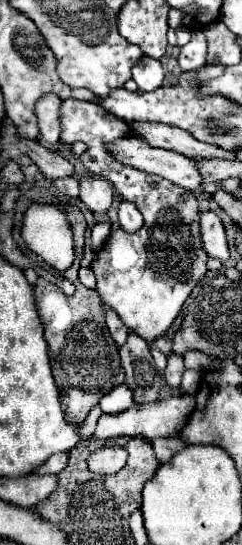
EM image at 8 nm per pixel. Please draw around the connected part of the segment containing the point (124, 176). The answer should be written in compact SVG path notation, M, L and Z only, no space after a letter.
M66 99L62 101L60 117L60 139L70 143L82 141L88 145L88 151L82 155L86 171L94 177L108 179L114 189L126 201L132 201L144 215L144 225L136 233L127 233L121 228L110 233L92 261L92 271L98 281L96 289L102 303L116 309L130 331L152 343L174 323L190 291L208 271L208 255L200 237L200 203L194 193L176 187L158 175L118 163L110 155L108 145L122 137L132 137L132 129L126 121L102 111L100 105Z

